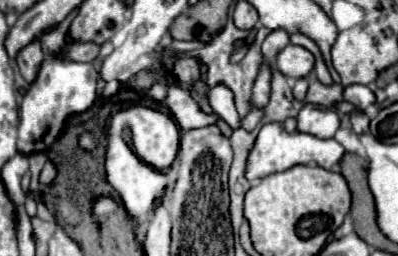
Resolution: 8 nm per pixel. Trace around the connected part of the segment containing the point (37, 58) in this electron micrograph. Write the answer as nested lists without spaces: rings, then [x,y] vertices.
[[[39,40],[33,42],[33,44],[29,44],[29,46],[25,46],[25,48],[19,52],[19,56],[17,56],[17,66],[19,66],[21,76],[23,76],[29,84],[33,84],[33,82],[37,80],[37,74],[39,74],[39,68],[41,68],[43,60],[45,60],[45,54],[41,52]]]

